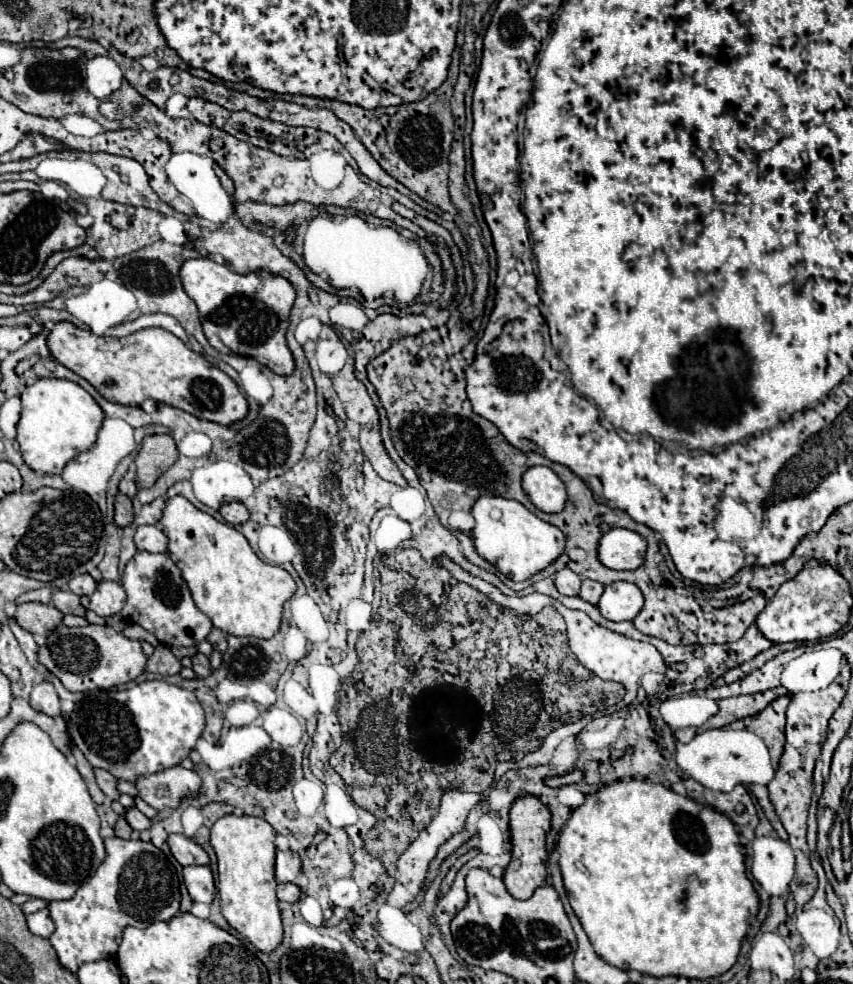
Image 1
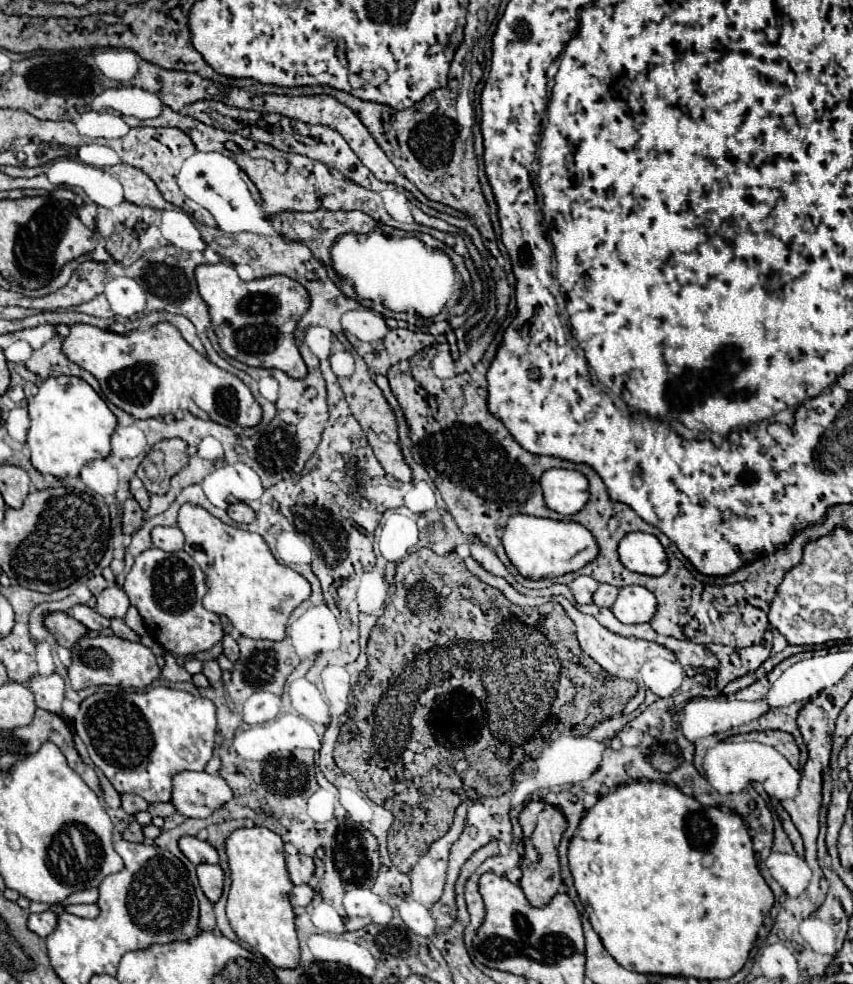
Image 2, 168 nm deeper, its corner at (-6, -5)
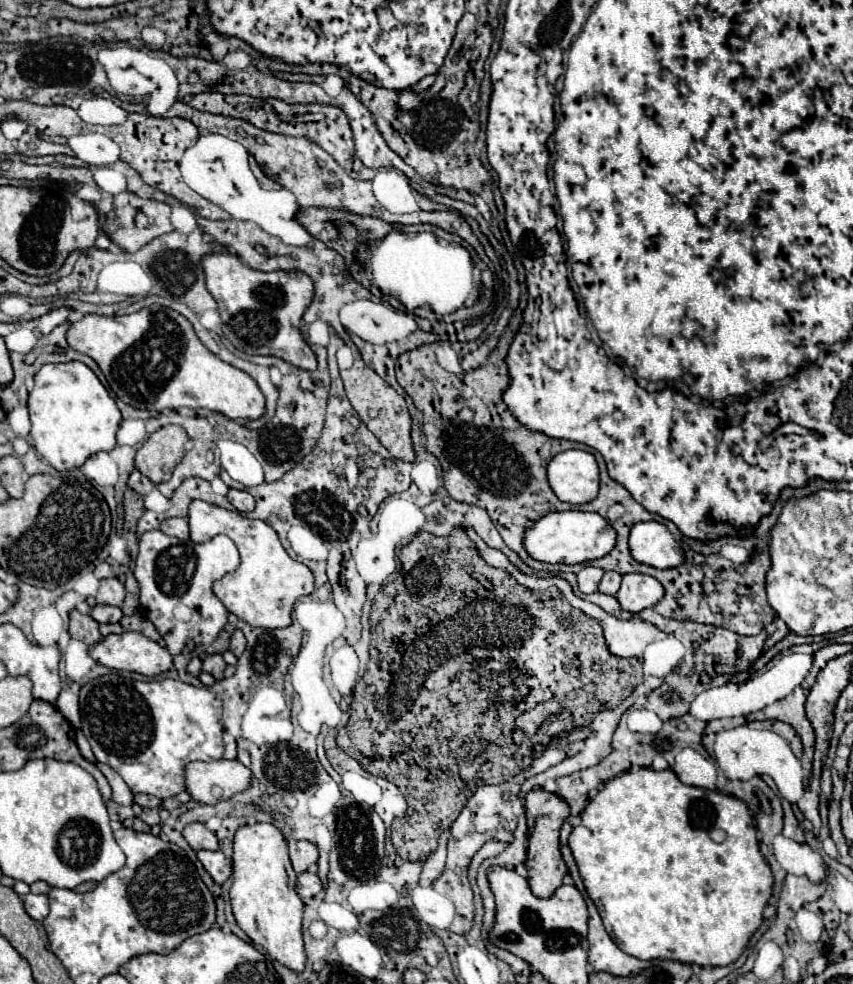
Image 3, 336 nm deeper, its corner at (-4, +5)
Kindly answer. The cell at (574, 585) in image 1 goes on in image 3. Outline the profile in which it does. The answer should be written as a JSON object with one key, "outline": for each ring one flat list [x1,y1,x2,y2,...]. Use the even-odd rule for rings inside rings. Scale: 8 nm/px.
{"outline":[[583,567,579,573,577,573,577,583,579,583,579,589,583,591,583,593,595,593,597,591,597,585,599,585,599,581,601,581,601,577,603,577,603,569,599,569,599,567]]}

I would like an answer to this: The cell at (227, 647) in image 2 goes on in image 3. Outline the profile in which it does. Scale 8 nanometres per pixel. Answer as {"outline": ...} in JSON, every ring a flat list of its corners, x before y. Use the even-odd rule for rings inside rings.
{"outline":[[237,629,235,633,233,633,233,637,231,637,231,651,237,655,237,657,241,657,243,655,243,651,245,651,245,645,247,645,247,639,245,639,245,635]]}

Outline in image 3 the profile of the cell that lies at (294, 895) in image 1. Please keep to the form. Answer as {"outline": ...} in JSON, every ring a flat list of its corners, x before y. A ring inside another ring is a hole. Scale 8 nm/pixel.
{"outline":[[301,873,301,875,297,877,297,895,299,895,303,901,315,897,321,889,323,889,321,879,319,879,315,873]]}

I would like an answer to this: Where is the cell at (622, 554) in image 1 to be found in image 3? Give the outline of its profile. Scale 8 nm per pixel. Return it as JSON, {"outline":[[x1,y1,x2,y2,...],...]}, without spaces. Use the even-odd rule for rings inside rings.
{"outline":[[657,521,637,523,629,535,631,555,645,565,657,569,679,567,685,561,685,553,681,545,675,541,667,525]]}

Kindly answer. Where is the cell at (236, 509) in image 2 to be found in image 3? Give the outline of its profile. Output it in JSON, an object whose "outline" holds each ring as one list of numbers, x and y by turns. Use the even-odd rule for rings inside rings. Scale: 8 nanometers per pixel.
{"outline":[[229,489,227,499,231,501,231,505,241,511,241,513,249,513,255,509,255,497,249,491,239,491,239,489]]}

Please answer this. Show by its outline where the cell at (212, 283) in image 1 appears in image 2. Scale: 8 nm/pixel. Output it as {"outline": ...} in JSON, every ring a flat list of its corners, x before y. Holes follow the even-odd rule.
{"outline":[[199,265,195,269,199,295,209,307,213,331,221,349,251,367,273,367,293,379,303,379,307,367,295,345,293,331,309,307,309,293,297,281,285,275,271,275,253,281,241,281,233,265]]}

